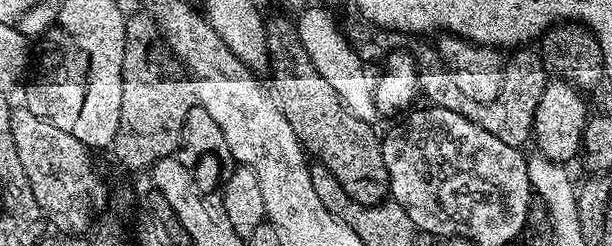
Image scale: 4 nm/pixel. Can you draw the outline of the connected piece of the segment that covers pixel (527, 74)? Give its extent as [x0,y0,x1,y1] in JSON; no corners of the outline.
[414,45,550,147]

